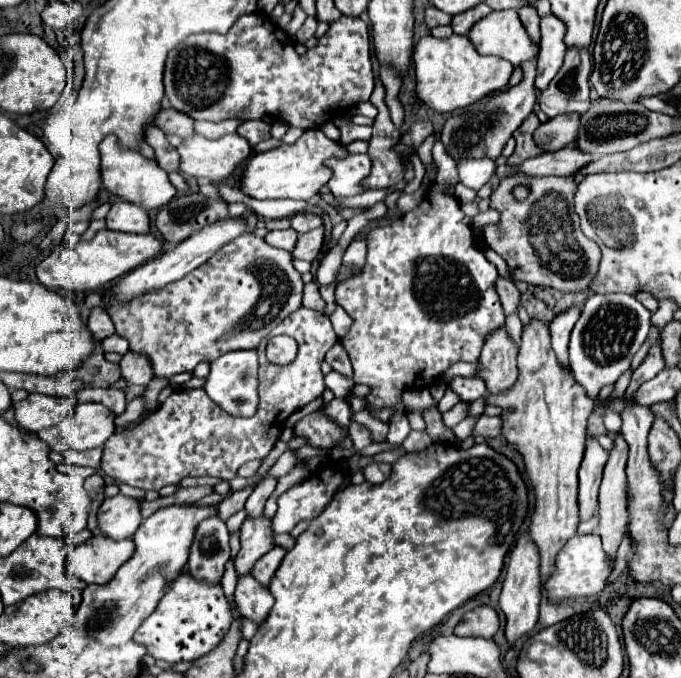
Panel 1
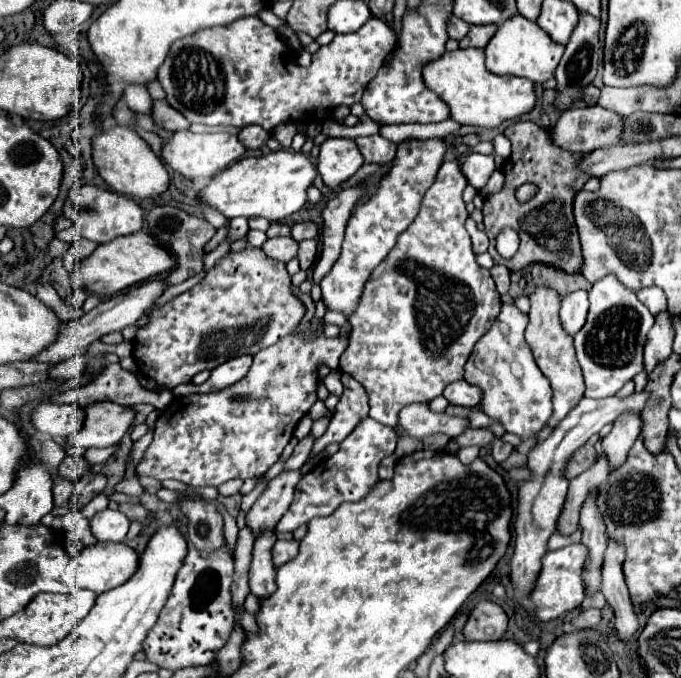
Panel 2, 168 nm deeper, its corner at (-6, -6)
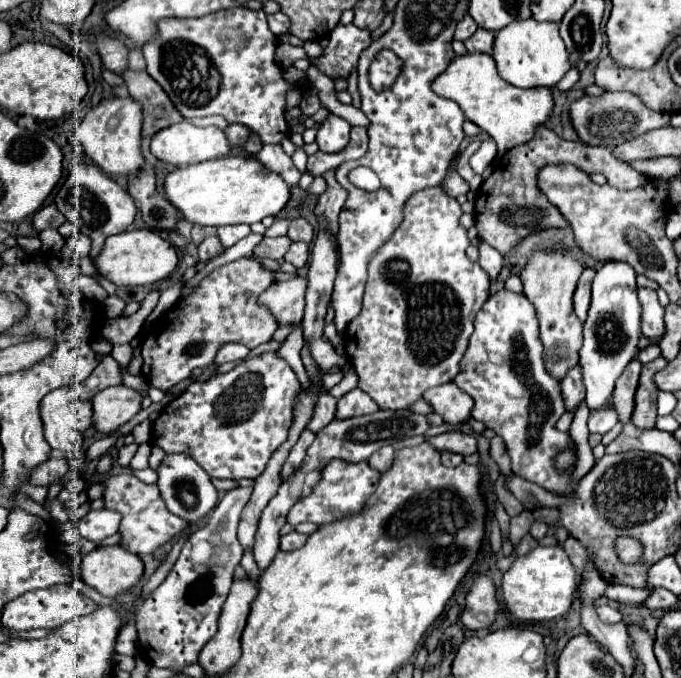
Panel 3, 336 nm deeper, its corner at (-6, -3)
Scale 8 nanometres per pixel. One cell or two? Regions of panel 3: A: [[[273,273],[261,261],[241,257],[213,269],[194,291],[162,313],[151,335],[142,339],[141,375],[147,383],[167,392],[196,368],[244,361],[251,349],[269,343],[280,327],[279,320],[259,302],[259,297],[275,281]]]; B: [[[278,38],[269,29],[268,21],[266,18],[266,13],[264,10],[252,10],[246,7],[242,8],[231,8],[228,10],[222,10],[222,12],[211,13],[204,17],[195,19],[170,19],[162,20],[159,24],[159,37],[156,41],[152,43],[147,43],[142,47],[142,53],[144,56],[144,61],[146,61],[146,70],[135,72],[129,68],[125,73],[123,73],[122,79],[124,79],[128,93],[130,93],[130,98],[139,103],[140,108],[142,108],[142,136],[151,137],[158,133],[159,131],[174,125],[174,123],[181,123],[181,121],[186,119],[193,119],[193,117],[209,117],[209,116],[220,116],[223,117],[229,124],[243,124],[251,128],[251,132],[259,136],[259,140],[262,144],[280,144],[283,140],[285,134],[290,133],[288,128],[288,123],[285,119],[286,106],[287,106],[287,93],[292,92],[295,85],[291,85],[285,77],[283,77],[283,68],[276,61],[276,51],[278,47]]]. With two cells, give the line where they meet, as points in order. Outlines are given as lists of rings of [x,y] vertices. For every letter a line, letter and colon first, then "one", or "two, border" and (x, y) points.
A: two, border (250, 350), (244, 344), (230, 342), (225, 344), (216, 353), (214, 362)
B: two, border (146, 70), (162, 88), (184, 119)

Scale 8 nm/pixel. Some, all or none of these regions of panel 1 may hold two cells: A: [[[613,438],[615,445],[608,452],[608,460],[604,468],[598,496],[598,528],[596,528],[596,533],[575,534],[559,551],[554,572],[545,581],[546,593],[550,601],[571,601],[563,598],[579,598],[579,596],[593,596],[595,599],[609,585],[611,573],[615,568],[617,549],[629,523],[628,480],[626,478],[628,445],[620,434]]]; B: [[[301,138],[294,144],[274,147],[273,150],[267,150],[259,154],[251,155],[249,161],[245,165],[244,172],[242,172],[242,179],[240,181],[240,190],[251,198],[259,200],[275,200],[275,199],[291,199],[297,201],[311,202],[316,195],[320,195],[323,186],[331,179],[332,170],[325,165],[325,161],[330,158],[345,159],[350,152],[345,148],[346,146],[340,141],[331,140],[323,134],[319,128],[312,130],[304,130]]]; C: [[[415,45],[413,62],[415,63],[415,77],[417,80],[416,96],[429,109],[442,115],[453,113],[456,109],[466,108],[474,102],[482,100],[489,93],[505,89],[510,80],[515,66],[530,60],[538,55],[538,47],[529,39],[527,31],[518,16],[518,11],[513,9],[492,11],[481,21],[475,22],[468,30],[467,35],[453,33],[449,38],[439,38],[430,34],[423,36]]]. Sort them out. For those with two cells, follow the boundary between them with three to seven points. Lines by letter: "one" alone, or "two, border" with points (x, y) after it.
A: two, border (595, 533), (600, 537), (604, 551), (615, 555)
B: one
C: two, border (465, 35), (480, 54), (491, 54), (501, 57), (507, 60), (513, 67)

